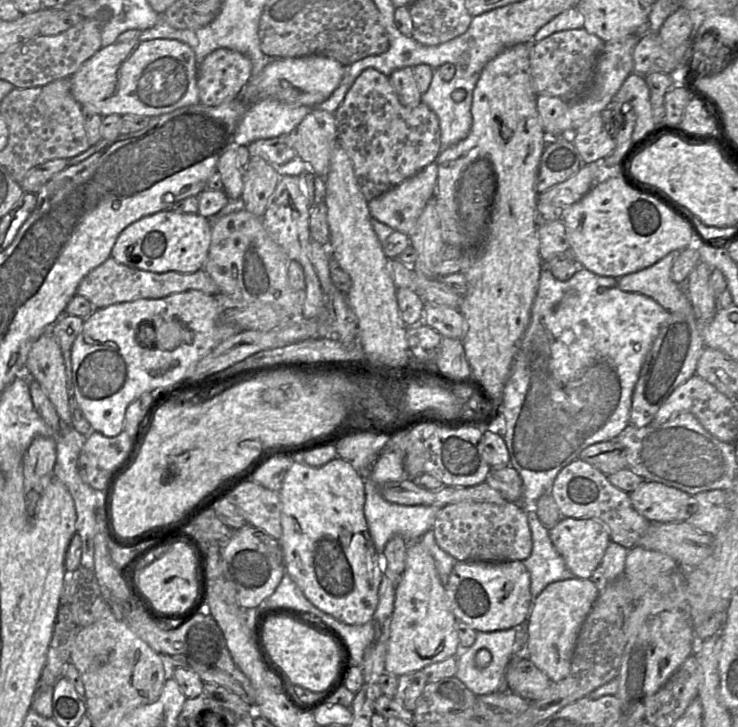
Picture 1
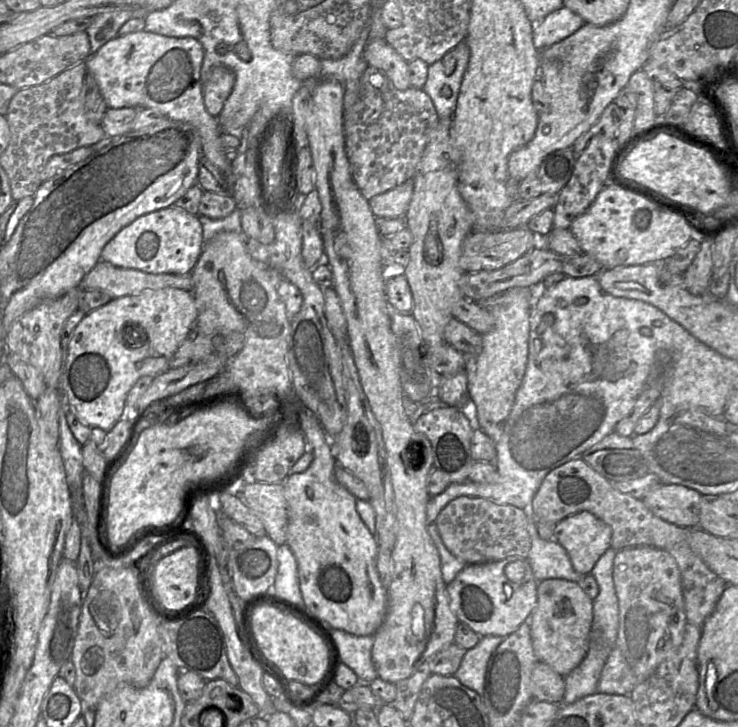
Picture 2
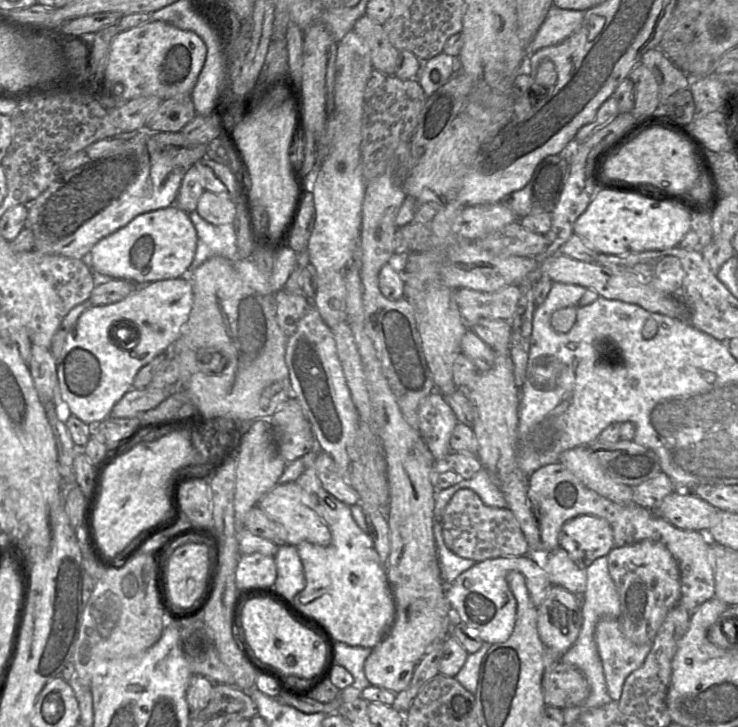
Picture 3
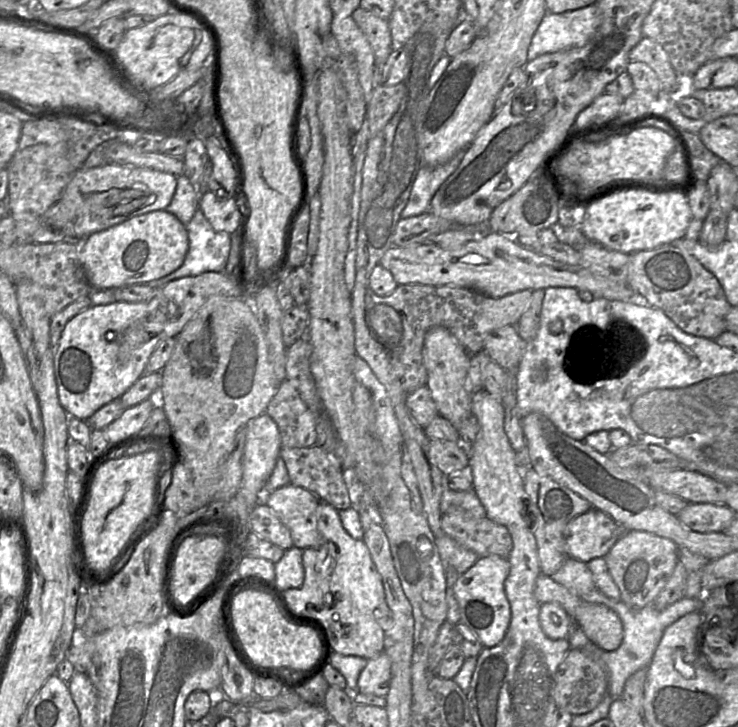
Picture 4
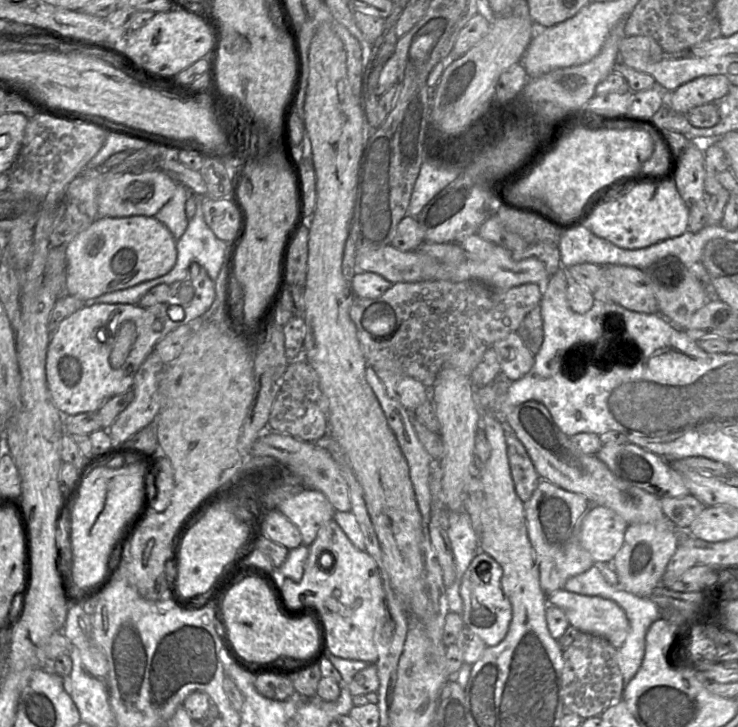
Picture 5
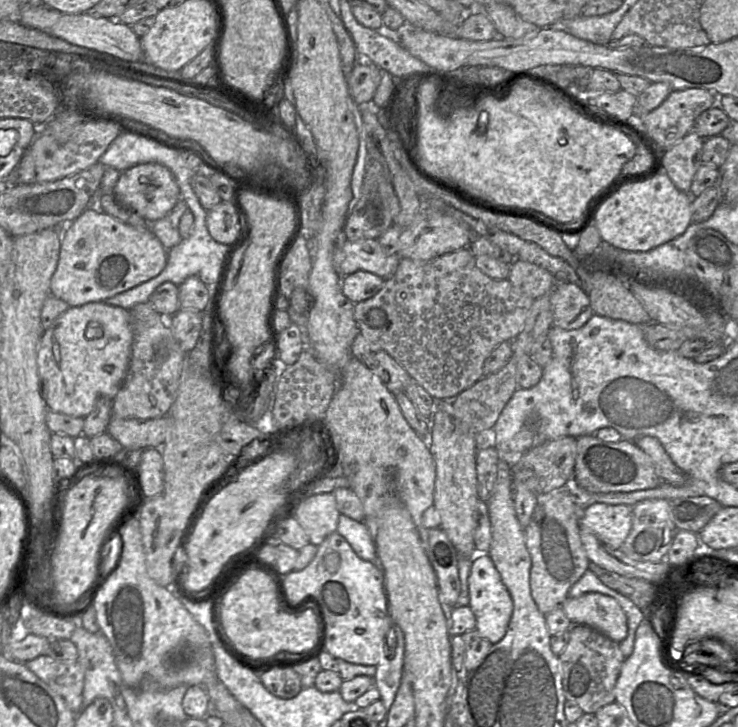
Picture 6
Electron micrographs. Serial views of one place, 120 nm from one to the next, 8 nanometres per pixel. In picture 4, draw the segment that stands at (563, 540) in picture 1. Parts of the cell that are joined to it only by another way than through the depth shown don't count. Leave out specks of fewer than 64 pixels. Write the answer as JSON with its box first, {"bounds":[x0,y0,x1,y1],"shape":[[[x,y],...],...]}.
{"bounds":[566,508,624,563],"shape":[[[592,508],[567,525],[566,551],[570,557],[588,563],[594,558],[605,557],[624,532],[611,516]]]}

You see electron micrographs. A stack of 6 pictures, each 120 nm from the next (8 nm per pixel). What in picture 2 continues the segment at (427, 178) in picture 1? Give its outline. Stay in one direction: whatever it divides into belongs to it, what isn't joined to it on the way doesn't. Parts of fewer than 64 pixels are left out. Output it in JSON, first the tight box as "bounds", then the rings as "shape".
{"bounds":[371,181,413,219],"shape":[[[406,181],[371,200],[371,210],[377,219],[405,218],[413,195],[413,181]]]}

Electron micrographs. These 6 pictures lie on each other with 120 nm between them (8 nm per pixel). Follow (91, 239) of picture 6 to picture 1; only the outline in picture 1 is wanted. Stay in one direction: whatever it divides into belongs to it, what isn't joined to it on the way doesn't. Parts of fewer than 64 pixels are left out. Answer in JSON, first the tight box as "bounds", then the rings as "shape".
{"bounds":[111,210,211,273],"shape":[[[164,210],[145,216],[125,228],[112,249],[111,258],[144,271],[194,273],[204,268],[211,236],[210,220],[206,217]]]}

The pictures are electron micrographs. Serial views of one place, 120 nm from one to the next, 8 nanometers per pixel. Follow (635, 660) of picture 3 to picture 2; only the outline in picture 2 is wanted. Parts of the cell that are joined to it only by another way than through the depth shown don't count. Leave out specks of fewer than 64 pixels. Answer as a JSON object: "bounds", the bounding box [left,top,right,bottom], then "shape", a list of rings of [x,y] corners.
{"bounds":[596,645,637,696],"shape":[[[615,645],[602,669],[596,693],[629,696],[637,684],[633,671]]]}

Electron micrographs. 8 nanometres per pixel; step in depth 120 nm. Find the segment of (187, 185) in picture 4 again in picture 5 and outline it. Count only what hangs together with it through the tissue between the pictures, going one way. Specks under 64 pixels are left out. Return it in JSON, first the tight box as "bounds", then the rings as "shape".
{"bounds":[154,184,190,240],"shape":[[[176,184],[173,196],[154,216],[169,229],[176,240],[184,234],[190,221],[185,214],[185,203],[190,194],[184,185]]]}

